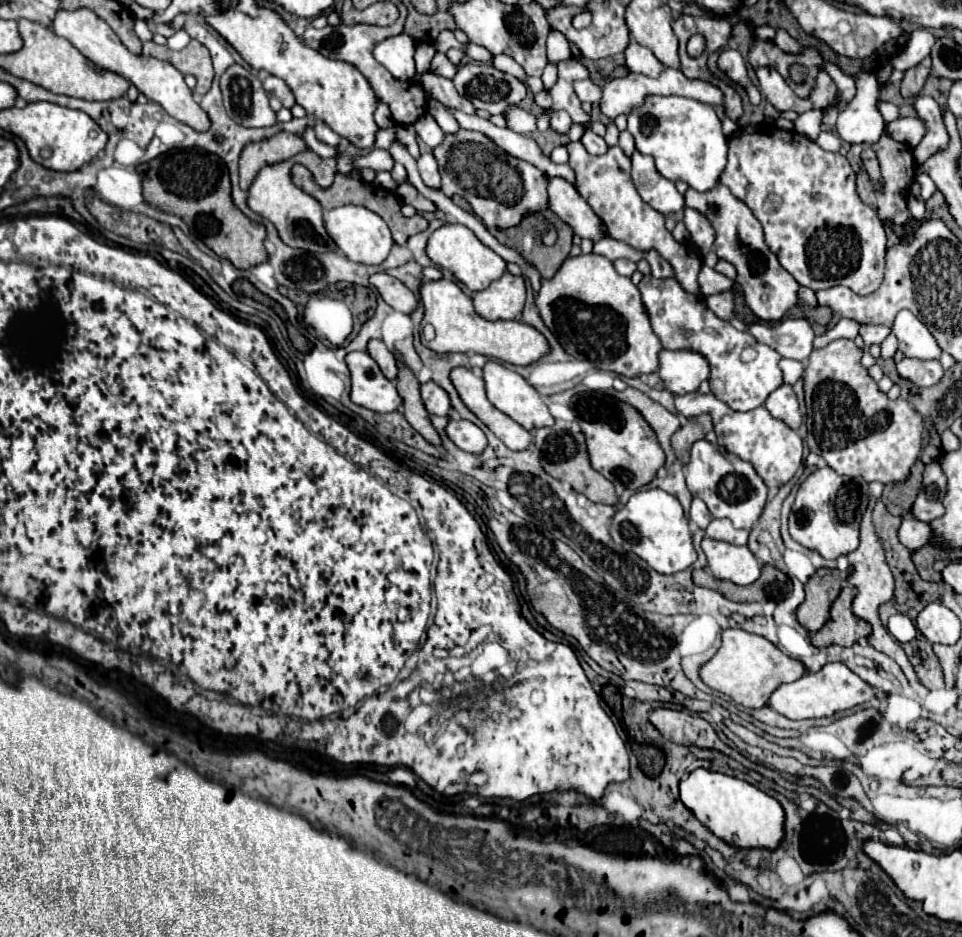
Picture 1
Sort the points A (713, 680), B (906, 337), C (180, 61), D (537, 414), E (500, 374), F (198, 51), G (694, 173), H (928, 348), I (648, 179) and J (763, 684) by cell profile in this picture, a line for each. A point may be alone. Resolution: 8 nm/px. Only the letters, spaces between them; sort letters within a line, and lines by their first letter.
A J
B H
C F
D E
G
I

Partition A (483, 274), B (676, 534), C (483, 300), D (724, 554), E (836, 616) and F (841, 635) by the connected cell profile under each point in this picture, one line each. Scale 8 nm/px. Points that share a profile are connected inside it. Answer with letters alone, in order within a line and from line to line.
A
B
C
D
E F

